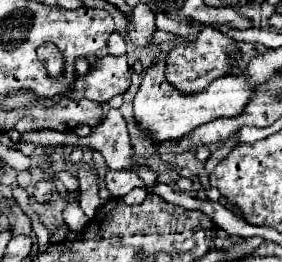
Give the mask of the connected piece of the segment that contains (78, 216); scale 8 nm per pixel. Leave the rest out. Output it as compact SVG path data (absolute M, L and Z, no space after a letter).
M68 203L68 205L64 207L64 213L62 213L62 215L64 215L64 221L66 221L68 229L74 231L74 233L82 231L82 227L86 227L86 223L90 221L90 219L84 215L84 211L80 209L78 203Z

